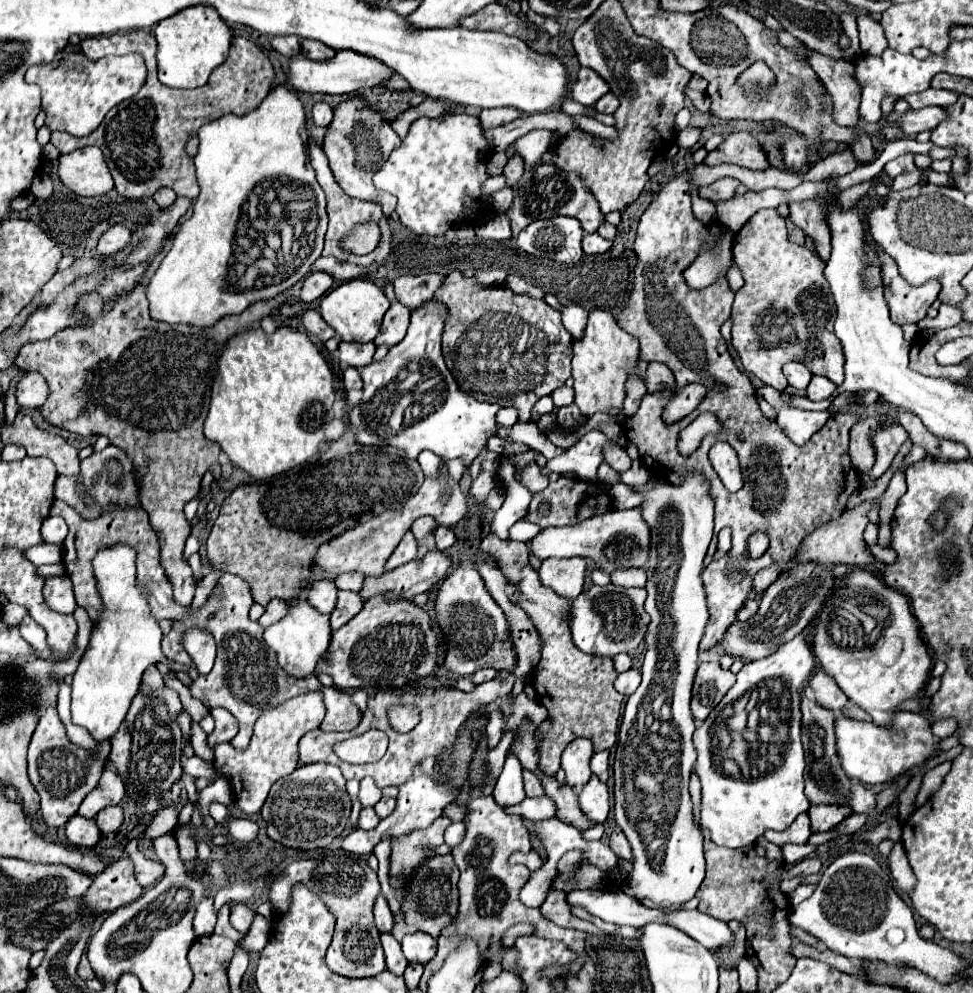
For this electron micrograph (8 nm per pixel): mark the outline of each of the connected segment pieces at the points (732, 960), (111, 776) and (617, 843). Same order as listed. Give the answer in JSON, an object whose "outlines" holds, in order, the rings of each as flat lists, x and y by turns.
{"outlines":[[[729,921,729,929,735,935,735,943,715,951,715,959,725,967,737,967,737,963,745,957,745,927,739,921]],[[105,769,99,779,99,785,87,795,87,799,81,803,77,813,93,819,101,809,105,809,109,805,121,805,123,797,125,797,123,779,119,775,115,775,113,771]],[[615,829,611,833,611,849,615,855,619,855,621,859,631,859,631,845,627,841,627,837,623,835,621,829]]]}

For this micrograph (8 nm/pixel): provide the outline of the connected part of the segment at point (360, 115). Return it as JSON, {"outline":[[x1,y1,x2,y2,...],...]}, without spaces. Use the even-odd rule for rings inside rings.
{"outline":[[355,97,355,99,341,103,335,109,335,119,333,119,331,127,327,129,323,151,329,159,329,167,335,175,335,181,347,195,363,201,375,201,383,207,385,217,391,217,391,213,395,211,397,199,383,191,375,191,375,187,371,183,371,177,375,171,363,169,363,167,383,167,383,163,389,159,391,151,395,151,399,145,401,145,401,139,399,139,399,135,395,135,389,121,381,119,379,113,371,111,361,99],[379,121,383,121,383,123,379,123],[361,125,363,125,363,131,359,131]]}

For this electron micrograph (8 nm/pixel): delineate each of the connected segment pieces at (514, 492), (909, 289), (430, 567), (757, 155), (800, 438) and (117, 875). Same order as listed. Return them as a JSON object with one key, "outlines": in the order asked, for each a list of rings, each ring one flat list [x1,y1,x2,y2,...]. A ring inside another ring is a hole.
{"outlines":[[[507,461,501,463,499,467,499,475,503,477,503,481,507,483,507,499,501,505,501,509,495,513,495,519,489,527,491,535,499,535,499,539,509,539,509,529,525,517,529,501,531,501,531,493,527,489,523,489,523,485,517,485,513,479,513,471,511,465]],[[881,249,879,259,883,263,881,273,883,273,883,283,885,283,885,299,891,309,891,321,897,325,905,323,919,323,923,317,927,317,929,307,939,295,939,283,931,281,921,287,909,285,897,271,895,261,885,255]],[[431,549,423,559,415,559,411,563,405,563,403,567,385,571,379,577,367,577,361,597,367,601,369,597,381,591,413,597,417,593,429,591,435,583,443,581,449,575,449,569,451,569,451,557,439,549]],[[745,131,727,135,723,143,705,157,703,163,709,167,719,165,719,163,733,163,733,165,747,167,747,169,767,169,769,167,761,145,757,143,755,137,751,137]],[[766,385,756,391,756,395,765,397,765,401,775,409,777,423,787,431,795,445,803,445,817,433,827,421,829,411,803,411,791,405,791,397,787,391,777,391]],[[121,857,113,861,103,873,95,877,89,891,83,899,87,899,87,905,93,911,115,911,123,905,129,905,131,901,137,901,143,895,143,887,139,885,133,861,127,857]]]}

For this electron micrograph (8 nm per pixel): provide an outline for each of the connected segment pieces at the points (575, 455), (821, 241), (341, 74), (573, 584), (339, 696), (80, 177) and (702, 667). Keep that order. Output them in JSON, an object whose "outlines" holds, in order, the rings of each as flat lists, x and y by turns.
{"outlines":[[[601,431,585,433,577,445,569,447,561,457,555,457,541,469,543,475,547,473,563,473,575,471,583,481,595,481,597,467,603,463,603,451,613,441]],[[819,199,791,203,789,217,799,229,805,231,805,235,813,239,819,259,827,263,831,253,831,233,827,231,827,223,823,223,823,211,819,211]],[[351,49,337,51,337,55,333,59,329,59,327,63,315,63,311,59,305,59,303,55,297,55,297,57,293,57,289,71,291,71,291,79,289,79,291,87,301,89,301,91,309,91,309,93,323,93,323,95,325,93,343,95,343,93,357,91,361,87,383,87,387,79,397,75,395,69,387,67,379,59,359,55,357,51,351,51]],[[571,557,571,559,547,559,545,567,539,569,539,577,543,585,551,587,557,595,575,599,583,591,587,563,585,557]],[[323,687,323,699,327,707,327,715,321,723,323,731,351,731,359,725,363,713,347,691,339,691,337,687]],[[83,147,59,157,61,183,81,197,105,195,113,189,107,163,99,147]],[[717,661,699,663,691,699,695,723,703,723,707,719,707,715,719,705,719,701,733,687,733,683,735,675,729,669,723,669]]]}

